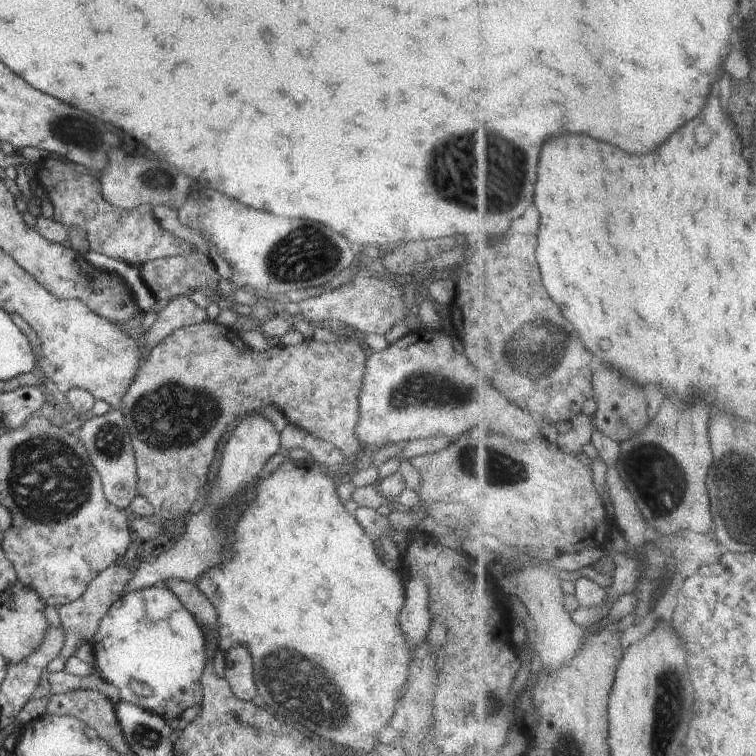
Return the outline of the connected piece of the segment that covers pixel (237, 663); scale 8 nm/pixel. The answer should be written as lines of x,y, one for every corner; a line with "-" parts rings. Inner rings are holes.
234,646
225,655
225,679
231,691
243,701
251,701
257,695
254,684
252,654
246,646

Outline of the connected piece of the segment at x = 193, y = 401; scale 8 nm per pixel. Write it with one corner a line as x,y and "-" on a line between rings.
210,320
175,330
145,355
134,386
122,396
121,411
130,432
137,468
137,494
152,504
155,519
180,520
191,513
203,492
218,441
228,426
234,426
238,416
261,413
269,404
276,406
294,426
332,442
351,464
362,449
354,430
358,424
358,394
367,360
364,352
361,342
352,337
337,338
333,343
309,338
300,345
280,344
254,352
244,344
238,332

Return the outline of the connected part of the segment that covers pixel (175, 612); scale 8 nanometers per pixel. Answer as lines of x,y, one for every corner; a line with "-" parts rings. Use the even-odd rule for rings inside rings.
151,585
148,588
136,590
134,592
125,593
120,597
108,610
108,614
104,615
104,618
100,619
100,624
98,624
98,634
94,636
94,642
91,642
94,654
95,654
95,665
97,672
99,673
106,682
110,682
118,689
120,698
122,701
126,701
154,714
160,715
166,720
172,720
172,718
178,718
180,714
183,714
187,708
192,706
200,706
203,698
202,685
201,685
201,676
204,672
204,666
206,665
206,637
203,633
202,628
198,626
198,622
185,606
182,606
182,603
178,600
178,597
175,594
172,594
168,587
165,585
-
130,676
138,676
137,681
132,681

